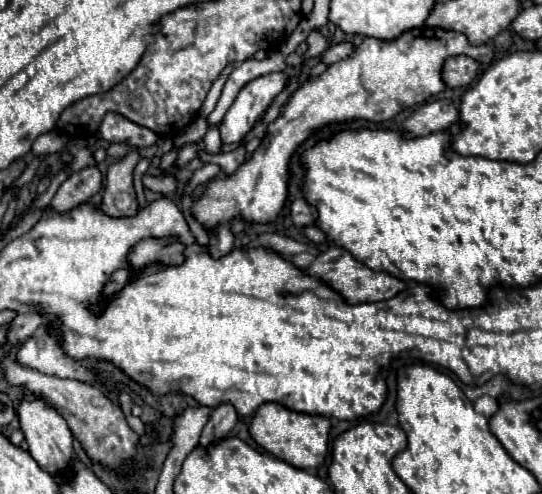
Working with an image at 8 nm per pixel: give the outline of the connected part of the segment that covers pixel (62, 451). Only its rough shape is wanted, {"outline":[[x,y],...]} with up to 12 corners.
{"outline":[[25,392],[17,418],[29,454],[55,474],[75,458],[73,434],[43,396]]}

